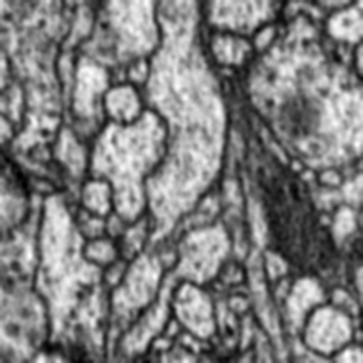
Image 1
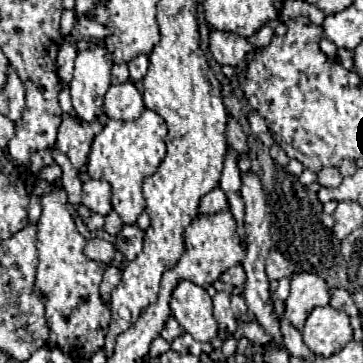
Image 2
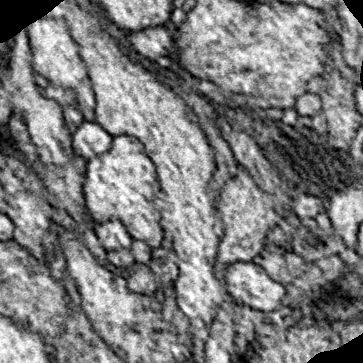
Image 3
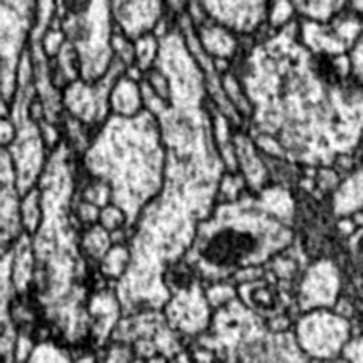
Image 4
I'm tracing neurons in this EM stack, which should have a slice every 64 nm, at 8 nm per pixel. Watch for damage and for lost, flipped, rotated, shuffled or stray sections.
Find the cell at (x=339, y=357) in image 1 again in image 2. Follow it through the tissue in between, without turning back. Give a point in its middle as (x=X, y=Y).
(x=351, y=360)

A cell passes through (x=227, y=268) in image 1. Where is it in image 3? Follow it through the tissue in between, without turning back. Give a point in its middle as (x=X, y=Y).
(x=282, y=235)

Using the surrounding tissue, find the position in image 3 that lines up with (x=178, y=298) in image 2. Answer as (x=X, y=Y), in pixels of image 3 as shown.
(x=237, y=284)

